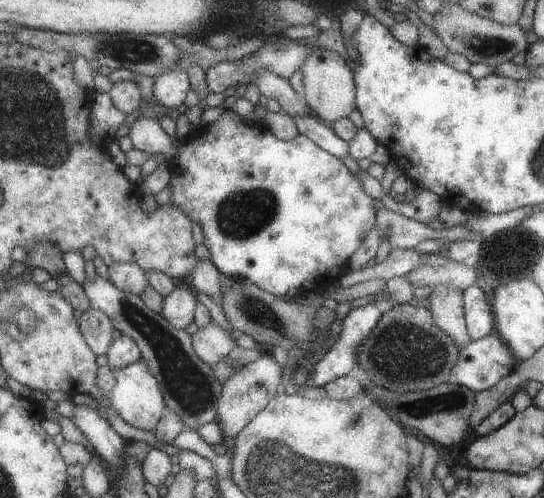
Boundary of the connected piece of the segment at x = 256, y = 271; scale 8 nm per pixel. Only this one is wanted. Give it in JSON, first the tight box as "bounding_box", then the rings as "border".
{"bounding_box":[170,110,377,297],"border":[[[225,110],[222,115],[207,128],[194,129],[188,139],[183,142],[181,151],[170,161],[173,170],[171,180],[171,203],[181,208],[189,217],[200,224],[203,229],[214,266],[220,273],[231,278],[248,280],[258,288],[273,293],[279,297],[286,297],[290,288],[301,290],[302,293],[324,293],[330,286],[336,286],[341,276],[348,272],[349,258],[357,251],[360,243],[364,240],[369,230],[375,226],[377,210],[374,207],[374,199],[364,192],[361,180],[350,172],[342,160],[331,155],[329,152],[316,146],[310,138],[298,133],[292,140],[278,139],[262,121],[256,124],[243,122],[232,110]]]}

